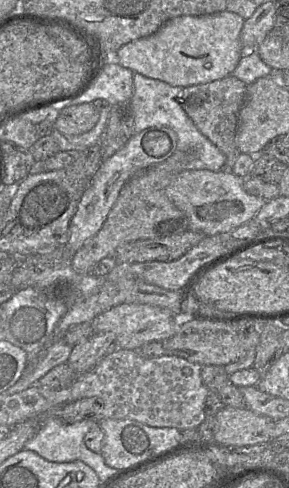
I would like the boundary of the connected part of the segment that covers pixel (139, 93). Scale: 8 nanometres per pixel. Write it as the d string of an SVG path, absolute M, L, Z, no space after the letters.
M137 72L133 73L133 95L130 103L134 113L134 134L150 127L171 128L177 135L176 151L195 154L195 159L186 165L187 170L220 171L226 164L226 156L197 129L180 105L183 88Z

